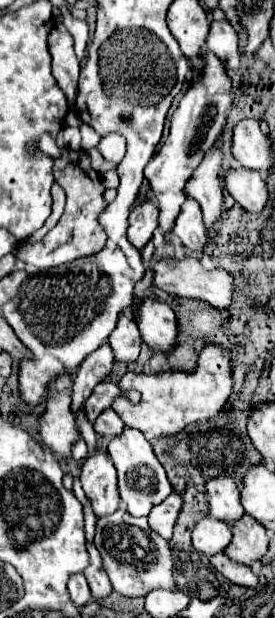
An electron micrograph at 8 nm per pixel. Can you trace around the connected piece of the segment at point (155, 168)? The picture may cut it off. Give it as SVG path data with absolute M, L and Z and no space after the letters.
M208 50L204 52L204 60L206 60L206 68L202 72L202 78L198 76L192 82L192 86L180 100L178 110L172 116L170 136L166 138L158 154L152 158L152 162L148 162L148 166L144 168L144 178L150 182L154 198L158 202L160 232L164 236L174 230L176 216L180 214L180 208L186 202L184 186L192 176L192 172L200 166L204 154L220 138L222 128L226 124L226 116L232 106L232 84L230 84L230 78L226 76L224 64Z

